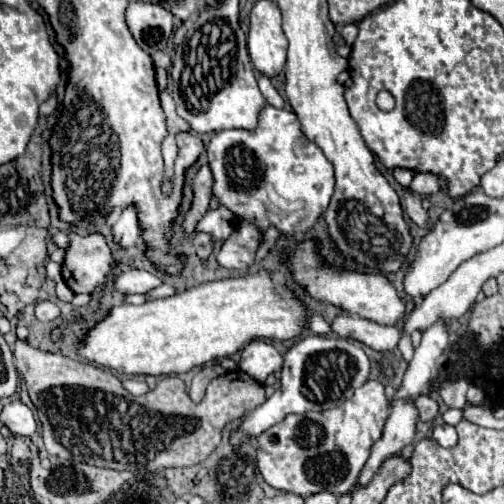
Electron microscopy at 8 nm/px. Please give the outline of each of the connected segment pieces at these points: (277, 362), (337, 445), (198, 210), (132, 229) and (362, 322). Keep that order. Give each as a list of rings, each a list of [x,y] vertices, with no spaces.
[[[263,340],[249,342],[241,352],[241,370],[261,384],[269,374],[281,372],[281,366],[283,366],[281,354]]]
[[[369,380],[361,388],[355,390],[355,394],[345,400],[341,406],[335,406],[325,412],[305,412],[305,414],[291,414],[279,424],[267,428],[257,438],[257,466],[261,476],[269,486],[283,492],[295,492],[301,496],[315,494],[315,492],[333,492],[335,496],[347,494],[355,488],[361,470],[365,468],[371,446],[383,436],[383,426],[389,418],[389,402],[383,394],[383,384]]]
[[[201,166],[197,170],[197,174],[193,176],[193,202],[191,202],[191,210],[185,214],[185,222],[183,222],[183,232],[187,236],[193,234],[195,224],[207,212],[207,206],[211,200],[211,184],[213,184],[211,170],[207,166]]]
[[[129,204],[119,220],[113,224],[113,236],[115,236],[115,242],[119,242],[121,246],[133,246],[139,236],[141,236],[141,230],[139,230],[139,224],[137,224],[137,206],[135,204]]]
[[[337,316],[331,324],[333,332],[337,332],[343,338],[353,338],[377,352],[391,352],[397,348],[397,342],[401,338],[399,328],[395,326],[381,326],[361,316]]]

